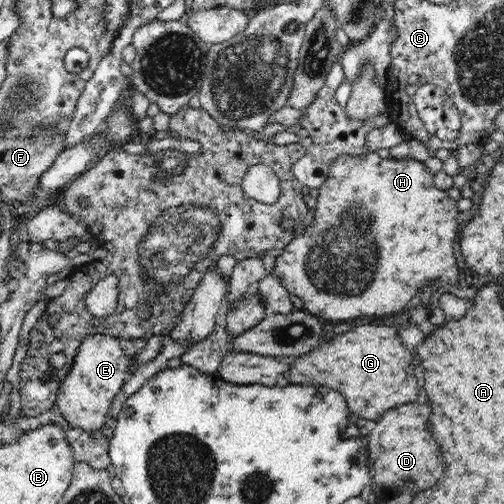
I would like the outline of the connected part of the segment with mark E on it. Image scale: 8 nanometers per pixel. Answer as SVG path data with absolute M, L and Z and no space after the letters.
M103 334L84 337L84 342L77 348L76 356L69 365L66 378L58 388L55 400L65 426L78 427L86 432L96 432L104 426L114 396L129 377L128 360L116 337Z

